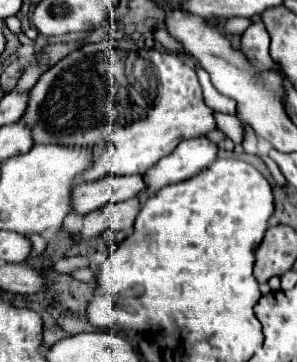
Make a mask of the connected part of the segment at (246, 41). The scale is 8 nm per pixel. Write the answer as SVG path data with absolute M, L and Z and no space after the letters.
M255 21L249 25L249 29L241 37L241 49L251 57L251 61L257 65L257 69L265 69L265 65L273 65L273 69L279 71L279 65L273 63L269 57L269 33L261 21Z

